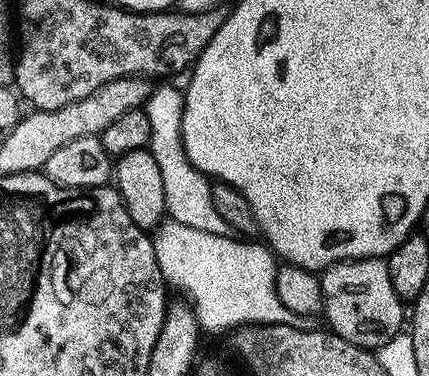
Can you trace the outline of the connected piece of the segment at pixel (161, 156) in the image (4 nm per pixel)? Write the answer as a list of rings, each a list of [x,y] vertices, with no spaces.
[[[162,82],[151,91],[146,99],[144,110],[148,114],[148,122],[152,122],[152,134],[148,145],[150,153],[160,166],[160,175],[164,182],[164,198],[166,199],[166,216],[180,222],[184,226],[192,226],[192,230],[204,230],[204,234],[220,234],[234,236],[232,226],[220,218],[216,206],[212,206],[210,193],[211,181],[202,172],[192,166],[182,141],[182,119],[186,98],[181,87],[173,88],[173,83]]]

